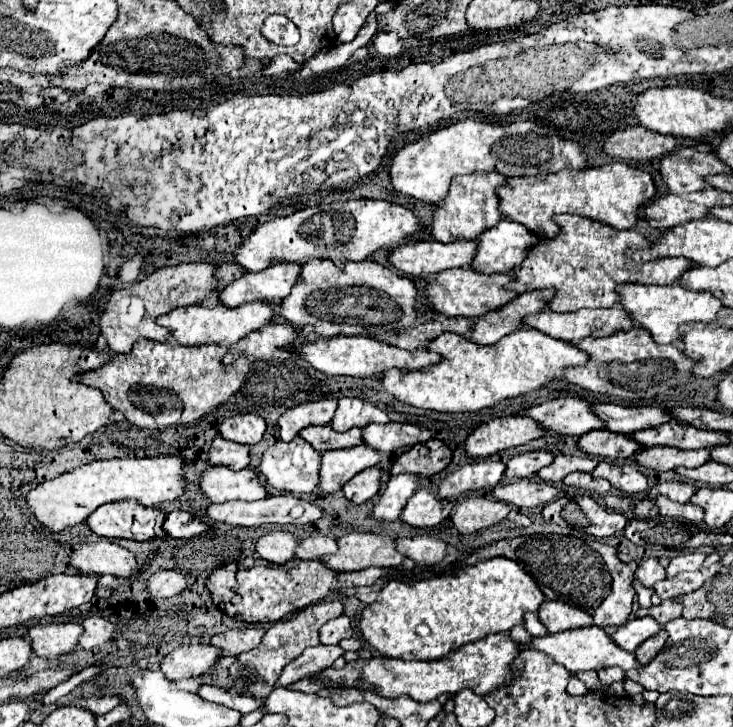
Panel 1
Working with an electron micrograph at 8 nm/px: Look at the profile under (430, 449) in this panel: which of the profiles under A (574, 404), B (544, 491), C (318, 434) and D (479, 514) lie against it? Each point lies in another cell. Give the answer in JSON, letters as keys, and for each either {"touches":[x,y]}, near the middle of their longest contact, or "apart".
{"A":"apart","B":"apart","C":"apart","D":"apart"}

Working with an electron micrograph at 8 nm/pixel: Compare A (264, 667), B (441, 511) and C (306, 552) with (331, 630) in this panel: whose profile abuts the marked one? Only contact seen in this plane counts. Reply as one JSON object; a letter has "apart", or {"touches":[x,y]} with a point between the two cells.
{"A":{"touches":[324,624]},"B":"apart","C":"apart"}

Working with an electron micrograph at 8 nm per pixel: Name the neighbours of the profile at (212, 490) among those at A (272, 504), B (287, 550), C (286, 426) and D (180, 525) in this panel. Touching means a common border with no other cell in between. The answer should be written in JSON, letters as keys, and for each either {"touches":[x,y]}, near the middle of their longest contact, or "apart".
{"A":{"touches":[238,500]},"B":"apart","C":"apart","D":"apart"}

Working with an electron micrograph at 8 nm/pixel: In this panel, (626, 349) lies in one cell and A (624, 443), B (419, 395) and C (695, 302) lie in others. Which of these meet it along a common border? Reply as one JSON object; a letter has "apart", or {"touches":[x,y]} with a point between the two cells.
{"A":"apart","B":{"touches":[578,365]},"C":{"touches":[654,339]}}

